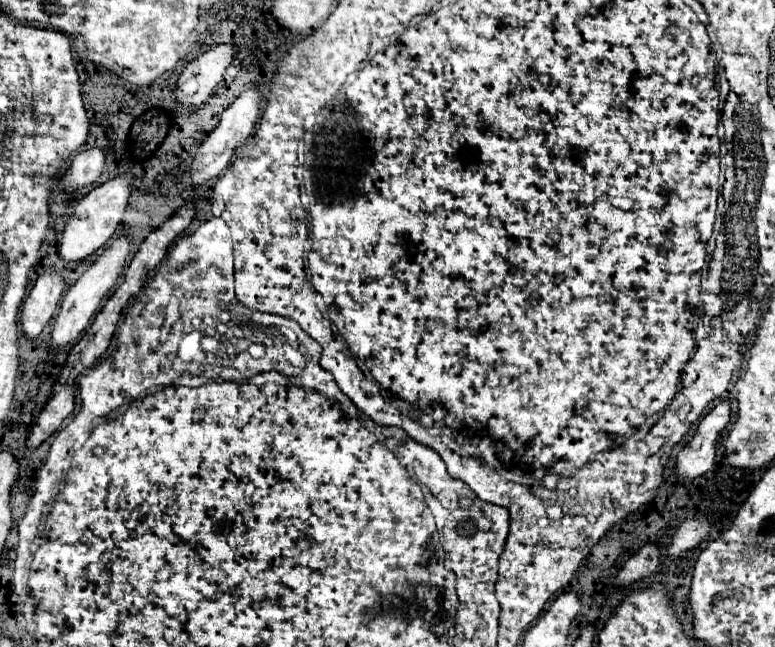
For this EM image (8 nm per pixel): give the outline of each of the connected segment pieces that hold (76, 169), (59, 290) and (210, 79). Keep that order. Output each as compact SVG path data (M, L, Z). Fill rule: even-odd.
M97 146L79 152L71 162L71 170L61 178L61 188L67 192L75 192L81 186L99 182L105 168L105 160L105 152Z
M45 272L37 278L21 310L21 326L27 338L35 340L41 334L41 330L49 324L65 288L67 282L59 272Z
M219 44L199 58L191 60L185 70L179 74L175 96L181 104L189 108L197 108L209 100L213 88L223 78L225 68L233 64L237 56L235 44Z

